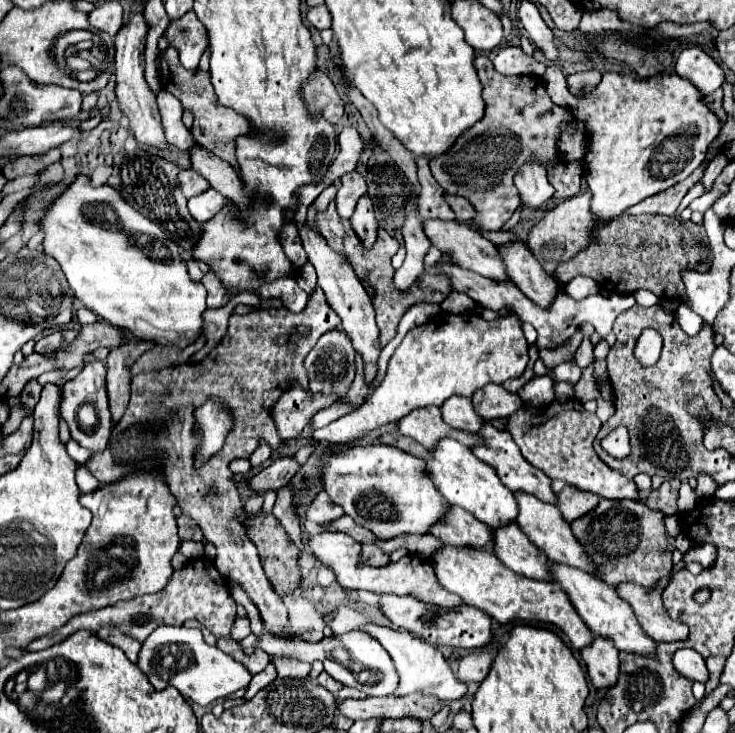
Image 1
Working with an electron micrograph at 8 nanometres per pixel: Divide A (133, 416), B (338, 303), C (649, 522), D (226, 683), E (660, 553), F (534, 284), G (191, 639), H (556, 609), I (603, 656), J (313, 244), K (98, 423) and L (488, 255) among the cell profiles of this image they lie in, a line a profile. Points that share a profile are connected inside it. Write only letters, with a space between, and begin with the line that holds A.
A
B J
C E
D G
F
H
I
K
L

